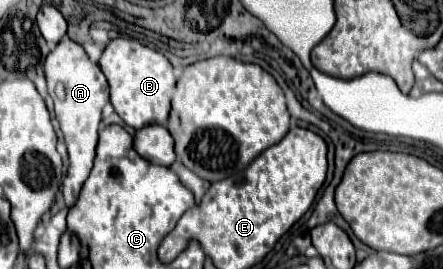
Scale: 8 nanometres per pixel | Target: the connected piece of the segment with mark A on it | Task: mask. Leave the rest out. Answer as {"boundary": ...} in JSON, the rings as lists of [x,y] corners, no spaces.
{"boundary":[[[63,37],[57,43],[57,47],[47,55],[45,79],[47,79],[47,93],[51,95],[55,103],[55,119],[59,121],[59,127],[67,145],[67,153],[69,153],[69,167],[67,167],[67,175],[63,179],[61,191],[63,191],[67,207],[71,207],[79,195],[83,181],[87,179],[93,167],[97,129],[101,121],[101,109],[109,101],[109,85],[99,65],[93,63],[83,51],[83,47],[71,41],[69,37]]]}

